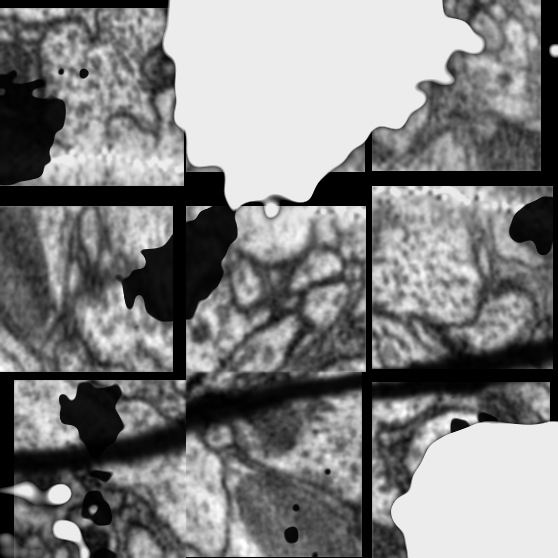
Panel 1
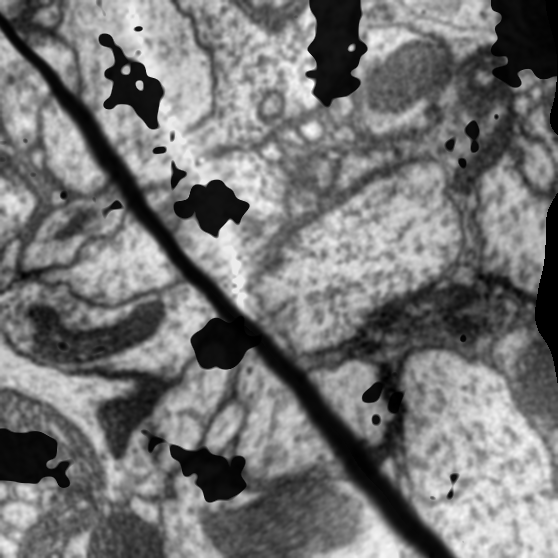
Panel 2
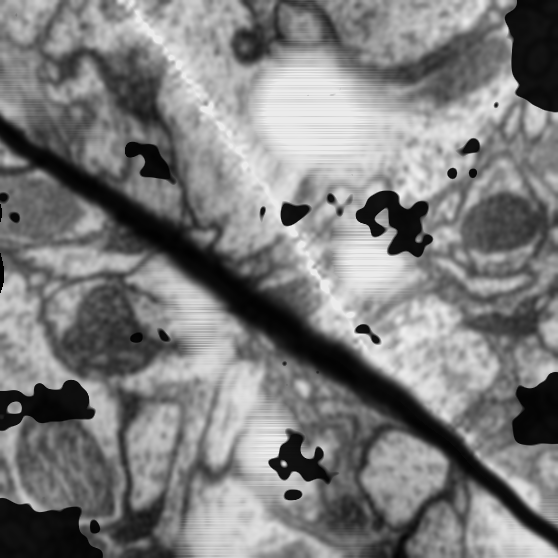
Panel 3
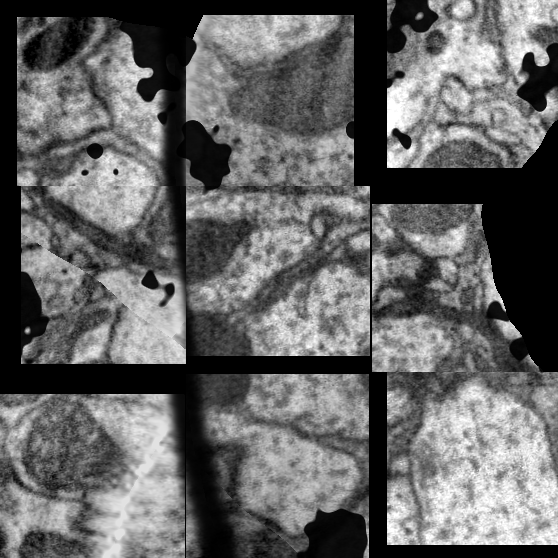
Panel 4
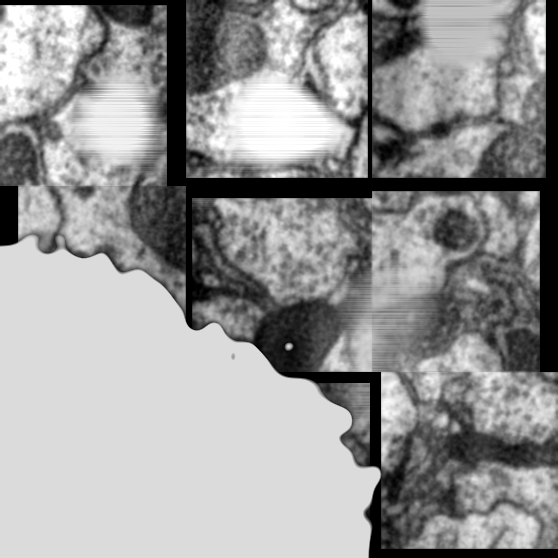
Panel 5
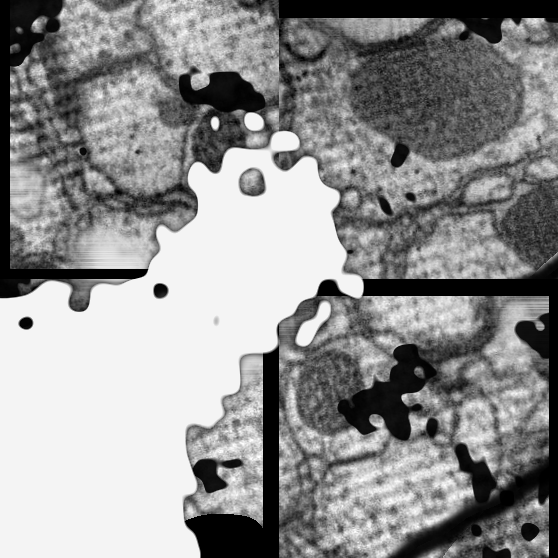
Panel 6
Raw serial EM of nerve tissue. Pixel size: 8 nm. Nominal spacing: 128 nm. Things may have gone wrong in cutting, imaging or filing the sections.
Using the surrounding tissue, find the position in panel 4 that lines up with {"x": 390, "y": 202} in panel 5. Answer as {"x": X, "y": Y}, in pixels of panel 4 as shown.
{"x": 280, "y": 414}

